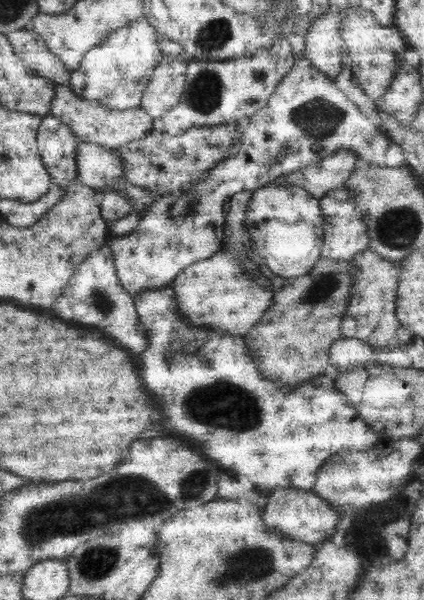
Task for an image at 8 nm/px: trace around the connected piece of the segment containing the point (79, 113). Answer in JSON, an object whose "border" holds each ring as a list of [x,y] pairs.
{"border":[[[58,84],[50,114],[62,120],[72,132],[76,134],[79,141],[94,143],[116,150],[134,139],[146,137],[150,131],[153,131],[153,117],[150,117],[144,108],[132,108],[124,111],[110,109],[100,103],[91,100],[79,98],[69,84]]]}

